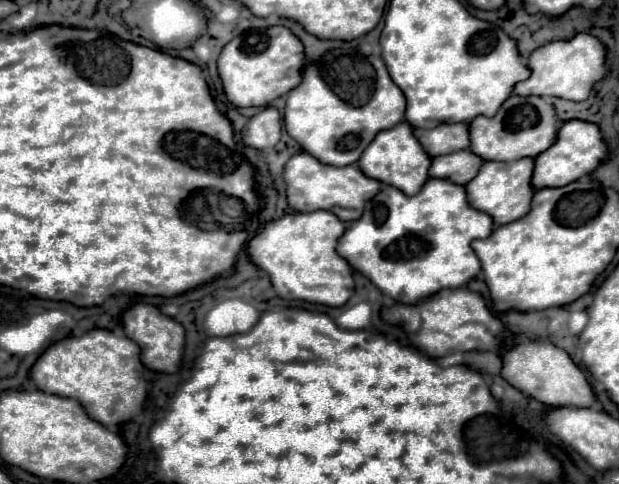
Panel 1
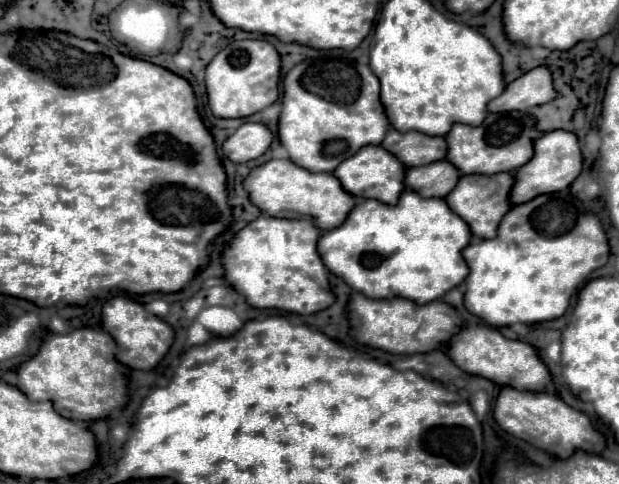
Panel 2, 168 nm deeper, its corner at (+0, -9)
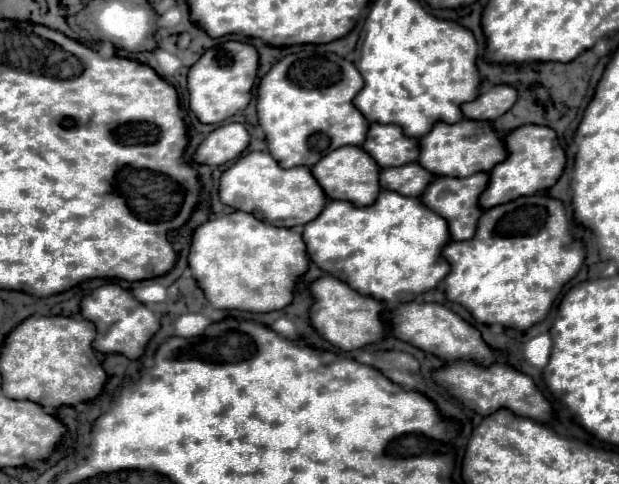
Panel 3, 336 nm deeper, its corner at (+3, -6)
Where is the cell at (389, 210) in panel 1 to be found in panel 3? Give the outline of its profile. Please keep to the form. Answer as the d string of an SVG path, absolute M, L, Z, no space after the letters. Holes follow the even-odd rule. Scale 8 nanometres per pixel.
M382 190L376 202L364 208L330 200L302 232L306 254L320 270L386 306L410 302L442 282L450 270L440 254L448 238L446 222L438 214L430 214L418 198L402 198L402 194L390 194L390 190Z

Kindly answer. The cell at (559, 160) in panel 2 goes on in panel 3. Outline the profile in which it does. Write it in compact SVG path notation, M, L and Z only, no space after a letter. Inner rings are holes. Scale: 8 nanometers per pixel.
M538 124L518 126L504 136L504 146L506 146L508 158L490 170L488 186L484 188L478 200L478 204L484 210L494 208L502 202L510 202L520 196L532 196L536 192L550 188L560 178L566 164L566 156L558 144L556 132L548 126L538 126Z

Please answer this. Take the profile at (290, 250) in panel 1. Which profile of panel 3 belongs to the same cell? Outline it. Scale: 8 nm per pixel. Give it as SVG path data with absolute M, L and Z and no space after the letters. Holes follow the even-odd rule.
M232 212L192 230L188 268L214 308L272 312L292 302L294 282L306 272L308 258L298 232L262 224L246 212Z

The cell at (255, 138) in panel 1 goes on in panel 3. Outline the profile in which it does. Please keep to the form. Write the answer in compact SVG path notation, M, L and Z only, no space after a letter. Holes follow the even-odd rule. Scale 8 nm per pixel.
M238 122L224 124L224 126L218 126L216 130L212 130L200 142L200 146L194 150L192 158L200 164L220 166L220 164L234 160L248 146L248 142L250 142L250 134L244 124L238 124Z

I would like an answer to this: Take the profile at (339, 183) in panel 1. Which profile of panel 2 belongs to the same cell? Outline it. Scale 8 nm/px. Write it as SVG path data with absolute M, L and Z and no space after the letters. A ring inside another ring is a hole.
M271 159L269 163L253 169L243 185L249 191L251 203L255 203L261 211L285 219L309 215L321 231L331 231L337 229L337 225L343 225L357 201L357 197L343 189L341 181L337 181L333 173L311 173L295 165L291 159Z

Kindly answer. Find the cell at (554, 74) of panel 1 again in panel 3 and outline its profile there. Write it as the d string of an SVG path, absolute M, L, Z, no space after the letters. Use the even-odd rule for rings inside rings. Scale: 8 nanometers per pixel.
M494 86L488 92L480 94L476 100L460 106L462 116L468 120L496 120L508 112L516 102L516 88L512 86Z

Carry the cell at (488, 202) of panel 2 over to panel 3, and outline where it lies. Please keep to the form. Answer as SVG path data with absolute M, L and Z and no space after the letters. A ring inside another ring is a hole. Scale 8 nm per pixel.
M472 174L470 178L438 176L426 186L420 200L426 208L430 208L448 222L448 232L452 240L470 240L474 236L474 226L482 214L482 208L478 206L478 196L486 188L486 184L488 184L488 174Z

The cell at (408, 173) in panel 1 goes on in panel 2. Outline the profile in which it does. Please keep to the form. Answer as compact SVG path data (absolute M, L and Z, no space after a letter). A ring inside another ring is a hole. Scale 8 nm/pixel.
M381 145L363 147L357 155L345 159L335 169L335 177L341 181L341 185L345 185L345 191L349 191L357 197L385 201L389 205L395 205L399 201L401 193L405 191L405 173L407 173L407 167L401 165L401 161L397 161L397 157L393 157L393 153L389 153L387 149L381 149Z

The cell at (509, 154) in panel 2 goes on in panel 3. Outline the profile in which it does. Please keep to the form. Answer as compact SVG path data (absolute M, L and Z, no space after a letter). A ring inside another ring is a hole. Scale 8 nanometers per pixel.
M460 120L456 124L436 122L432 130L418 140L418 146L420 156L416 162L434 176L464 178L476 172L490 172L498 162L506 158L502 138L496 136L490 122L466 122L466 120Z

